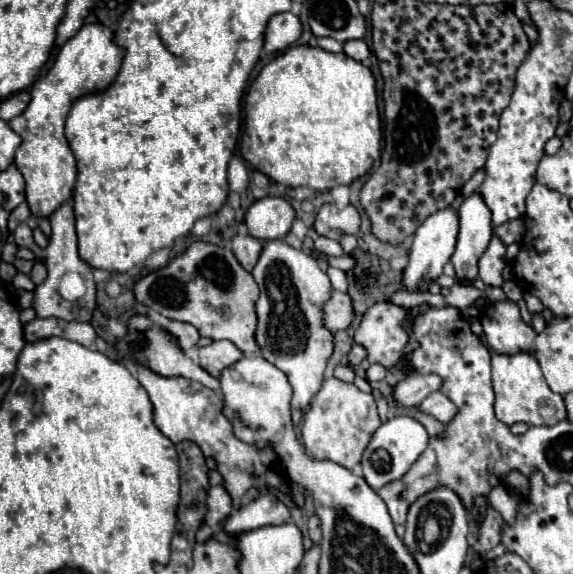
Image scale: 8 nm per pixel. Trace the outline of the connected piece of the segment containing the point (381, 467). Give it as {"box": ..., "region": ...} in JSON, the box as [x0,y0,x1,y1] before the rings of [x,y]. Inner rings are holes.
{"box":[362,415,428,491],"region":[[[398,415],[398,417],[388,419],[372,435],[372,441],[368,443],[368,447],[362,455],[362,469],[364,469],[366,483],[376,491],[390,481],[400,479],[412,467],[412,463],[422,455],[426,445],[428,445],[428,433],[426,433],[424,425],[418,423],[414,417]]]}

